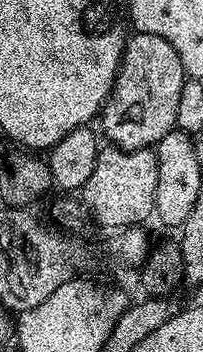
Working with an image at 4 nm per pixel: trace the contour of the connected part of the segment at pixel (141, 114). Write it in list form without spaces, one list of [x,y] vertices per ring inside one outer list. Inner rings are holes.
[[[136,33],[124,44],[124,55],[120,59],[120,70],[102,108],[98,123],[104,126],[107,142],[124,151],[143,151],[155,148],[156,142],[176,127],[178,100],[186,76],[174,45],[154,33]]]

